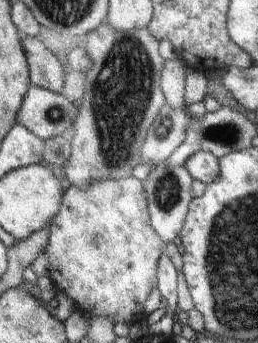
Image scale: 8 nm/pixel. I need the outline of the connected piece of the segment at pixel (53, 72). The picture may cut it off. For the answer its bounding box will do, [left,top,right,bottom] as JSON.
[21,34,64,94]

